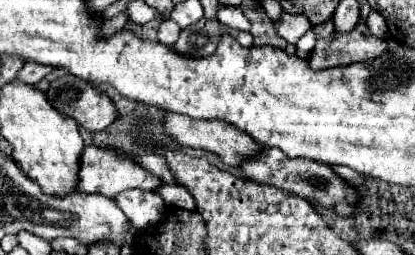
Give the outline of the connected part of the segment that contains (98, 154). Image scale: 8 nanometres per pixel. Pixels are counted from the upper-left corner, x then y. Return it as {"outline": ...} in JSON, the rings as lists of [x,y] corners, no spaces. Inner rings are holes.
{"outline":[[[85,147],[81,157],[79,157],[77,177],[79,177],[79,181],[77,181],[79,191],[99,193],[105,197],[115,197],[117,193],[121,193],[125,189],[135,189],[135,187],[155,191],[161,185],[161,181],[155,175],[151,175],[149,171],[131,163],[129,159],[121,159],[113,149],[107,149],[107,147]]]}

